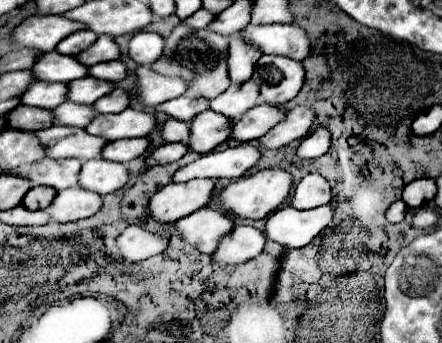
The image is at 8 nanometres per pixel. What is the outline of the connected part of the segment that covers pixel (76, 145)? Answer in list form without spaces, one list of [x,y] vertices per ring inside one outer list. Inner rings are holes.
[[[53,125],[47,129],[35,131],[33,135],[43,145],[45,155],[51,159],[75,157],[81,161],[89,161],[89,159],[101,157],[101,149],[107,143],[107,141],[101,141],[101,137],[93,137],[85,133],[85,129],[63,127],[63,125]]]

